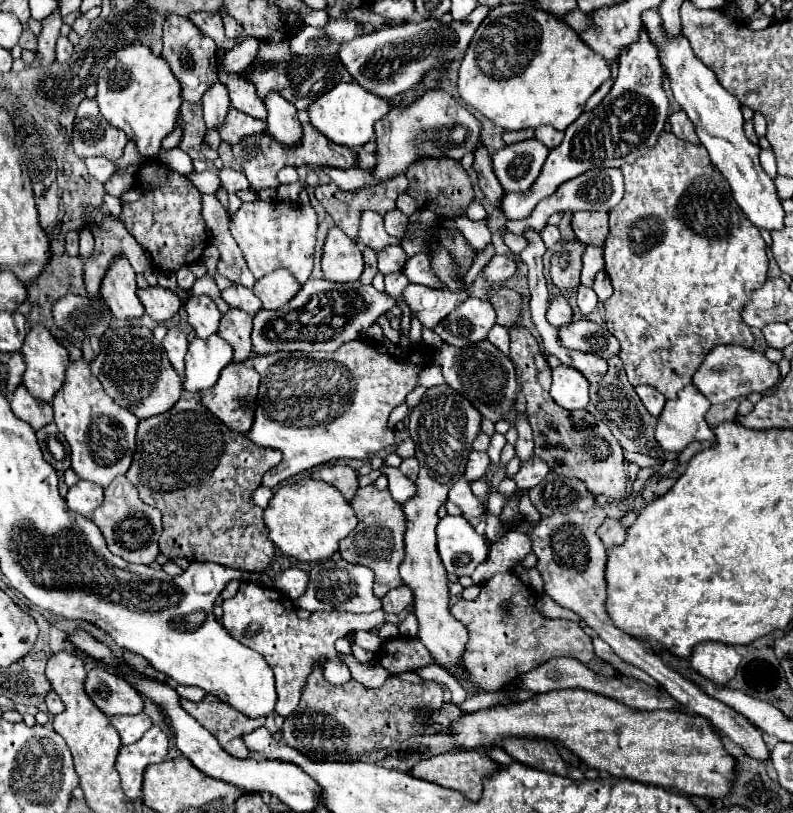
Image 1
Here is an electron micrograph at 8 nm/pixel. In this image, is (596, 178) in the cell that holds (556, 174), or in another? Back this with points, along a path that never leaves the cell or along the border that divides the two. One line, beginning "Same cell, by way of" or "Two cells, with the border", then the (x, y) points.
Two cells, with the border (508, 220), (526, 219), (542, 199), (550, 198), (558, 190), (558, 187), (590, 169), (621, 168)

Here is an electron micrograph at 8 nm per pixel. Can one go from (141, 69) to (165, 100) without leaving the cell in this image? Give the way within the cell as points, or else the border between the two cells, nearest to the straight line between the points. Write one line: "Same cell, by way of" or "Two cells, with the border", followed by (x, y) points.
Same cell, by way of (153, 87)

